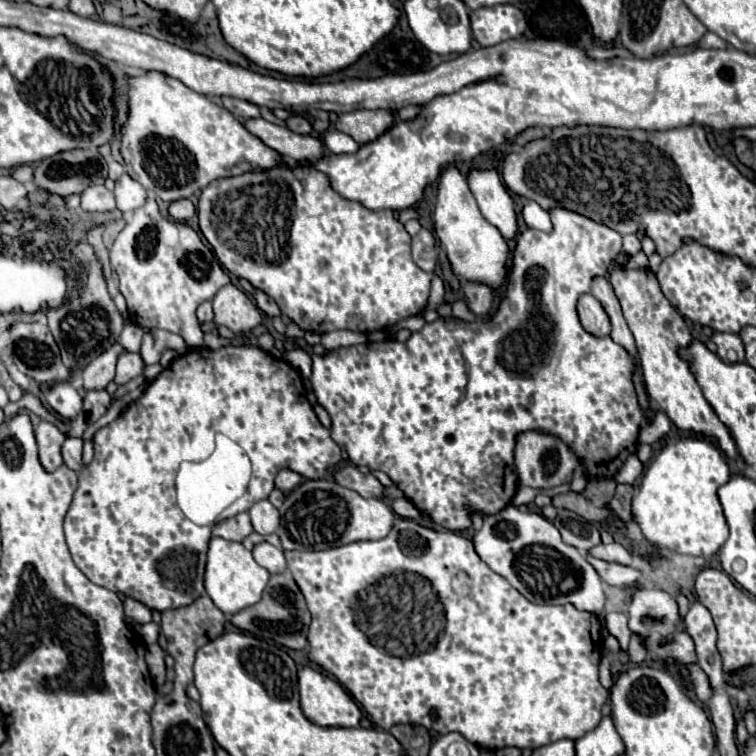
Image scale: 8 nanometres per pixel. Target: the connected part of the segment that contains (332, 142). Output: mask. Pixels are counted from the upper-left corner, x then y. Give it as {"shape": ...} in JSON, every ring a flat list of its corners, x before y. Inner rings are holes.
{"shape":[[337,130,325,132,323,144,333,154,353,154,353,152,359,150,359,144,349,134,343,134,343,132,337,132]]}

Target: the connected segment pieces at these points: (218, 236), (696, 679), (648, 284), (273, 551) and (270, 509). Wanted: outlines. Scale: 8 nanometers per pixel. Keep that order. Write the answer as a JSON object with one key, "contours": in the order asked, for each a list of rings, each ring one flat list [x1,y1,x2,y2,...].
{"contours":[[[275,166,269,172,249,172,249,174,241,174,241,176,233,176,233,178,225,178,225,180,215,180,213,184,209,184,209,188,205,188,201,192,197,210,199,210,197,214,199,214,201,232,207,238,207,242,213,246,215,256,219,258,219,262,231,274,249,280,255,288,261,288,267,296,271,296,277,302,277,306,281,308,281,312,285,316,289,316,305,332,315,332,315,334,325,334,325,332,331,332,331,330,373,332,373,330,393,326,401,318,415,316,415,314,423,312,425,306,427,306,429,288,431,288,431,280,433,280,435,274,433,272,423,272,413,262,413,258,411,258,411,236,407,234,405,226,393,216,391,210,373,212,373,210,361,208,361,204,357,204,357,202,341,200,341,196,337,196,337,192,333,192,333,188,329,188,329,178,323,172,317,172,309,166,297,166,297,168]],[[697,664,691,665,689,667,689,676,693,680,693,690,699,696,699,700,707,702,711,698,713,690,711,690,711,684,709,684,709,680,707,680,703,670]],[[613,268,611,270,611,286,621,302,625,320,635,336,649,398,653,398,657,402,661,412,665,412,677,428,697,432,707,438,715,438,719,448,727,454,727,458,739,460,739,452,737,452,733,434,717,418,715,410,705,400,695,376,689,372,689,364,685,364,685,360,681,360,681,356,679,356,679,348,687,346,691,342,691,334,689,334,689,328,687,328,683,316,663,296,655,274,651,270]],[[269,542,257,544,257,546,253,548,253,558,257,560,257,564,261,564,263,568,267,568,271,574,285,572,285,568,287,568,283,550,281,550,281,548,275,548,275,546,269,544]],[[269,500,255,502,249,510,249,516,251,516,255,532,259,532,261,536,273,534,279,528,279,512]]]}

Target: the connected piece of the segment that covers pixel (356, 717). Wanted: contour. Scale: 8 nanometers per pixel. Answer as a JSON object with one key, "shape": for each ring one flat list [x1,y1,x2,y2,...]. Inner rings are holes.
{"shape":[[305,666,299,670,299,690,301,690,301,710,317,726,337,726,337,728,357,728,361,720,361,710,353,698,321,670]]}

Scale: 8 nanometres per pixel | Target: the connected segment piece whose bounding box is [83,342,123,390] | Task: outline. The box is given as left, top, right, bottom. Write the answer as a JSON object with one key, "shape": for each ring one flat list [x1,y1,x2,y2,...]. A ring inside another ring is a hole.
{"shape":[[115,342,111,348,101,352,85,370,83,370,83,388,85,390,103,390,115,376,115,364,123,346]]}

